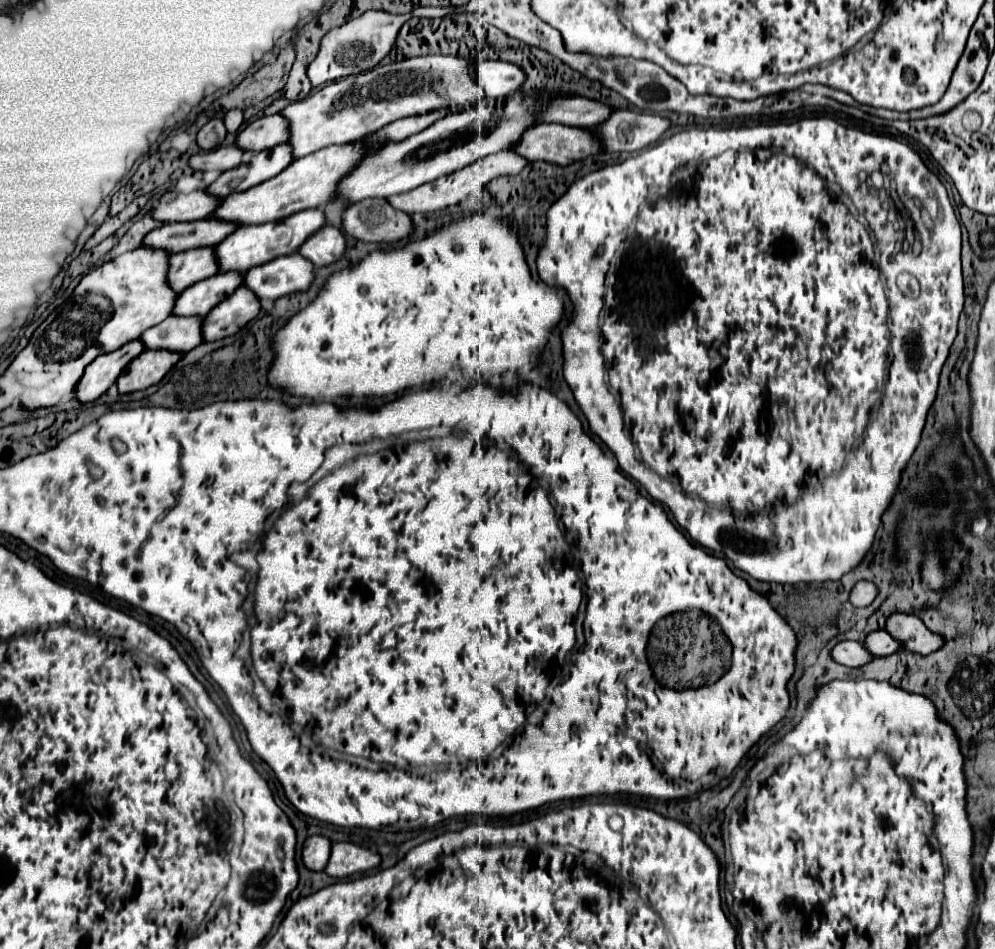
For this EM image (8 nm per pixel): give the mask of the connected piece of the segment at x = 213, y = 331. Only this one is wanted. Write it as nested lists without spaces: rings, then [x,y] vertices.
[[[239,286],[231,296],[221,300],[203,322],[203,338],[221,340],[239,332],[259,314],[259,298],[249,286]]]

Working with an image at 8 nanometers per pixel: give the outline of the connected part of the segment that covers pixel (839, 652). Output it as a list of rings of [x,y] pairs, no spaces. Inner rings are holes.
[[[839,642],[835,648],[833,648],[833,656],[837,658],[839,664],[845,664],[845,666],[851,666],[851,668],[861,668],[865,664],[869,664],[875,656],[859,642]]]

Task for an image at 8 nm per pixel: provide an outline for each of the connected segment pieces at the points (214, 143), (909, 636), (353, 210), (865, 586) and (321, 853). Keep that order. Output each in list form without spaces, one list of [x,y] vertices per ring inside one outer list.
[[[213,118],[213,120],[209,120],[209,122],[199,130],[199,134],[197,134],[197,144],[199,144],[199,148],[203,148],[203,150],[213,150],[213,148],[221,146],[221,142],[225,140],[225,134],[227,134],[227,130],[225,130],[223,120]]]
[[[891,614],[887,620],[887,632],[895,634],[895,638],[903,638],[903,642],[907,642],[907,650],[917,654],[937,652],[945,644],[941,634],[931,632],[913,614]]]
[[[383,198],[361,200],[343,214],[345,230],[363,242],[399,242],[413,234],[411,216],[391,208]]]
[[[857,582],[851,590],[851,602],[855,606],[869,606],[877,598],[879,590],[873,582]]]
[[[309,836],[301,850],[301,860],[309,870],[323,870],[329,862],[331,842],[325,836]]]

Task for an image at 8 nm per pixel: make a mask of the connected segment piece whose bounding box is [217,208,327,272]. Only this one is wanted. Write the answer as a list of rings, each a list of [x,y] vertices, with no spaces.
[[[321,208],[315,210],[301,210],[299,214],[291,214],[291,218],[283,218],[279,222],[267,222],[263,226],[241,226],[237,228],[235,234],[227,236],[219,246],[217,246],[217,258],[221,272],[227,270],[239,270],[245,272],[249,268],[255,268],[259,264],[271,262],[279,256],[287,256],[291,252],[297,252],[299,246],[317,230],[321,230],[327,224],[325,212]]]

